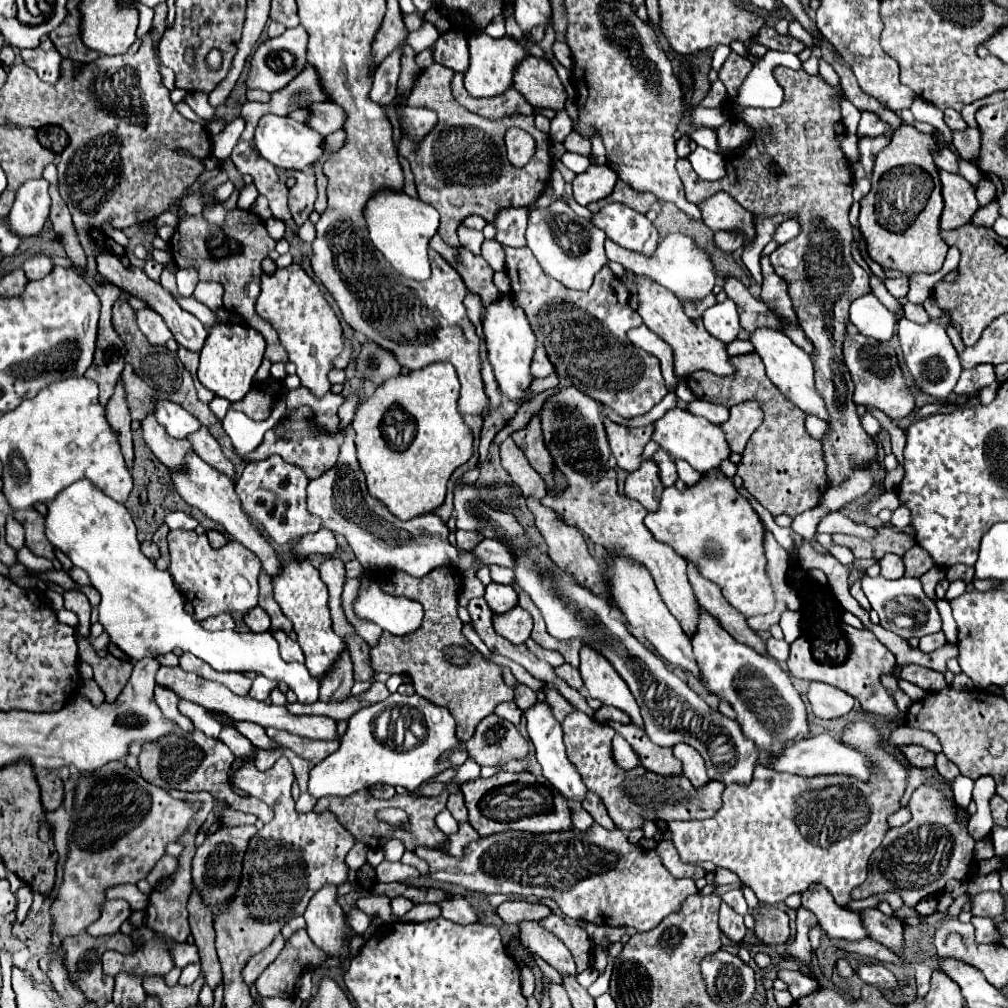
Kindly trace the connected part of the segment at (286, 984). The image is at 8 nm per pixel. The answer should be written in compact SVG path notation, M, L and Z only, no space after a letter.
M298 929L274 963L270 963L256 981L262 997L292 997L296 977L308 967L308 961L326 961L330 955L314 945L306 929Z

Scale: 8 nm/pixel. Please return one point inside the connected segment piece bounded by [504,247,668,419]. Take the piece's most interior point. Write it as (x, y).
(584, 332)

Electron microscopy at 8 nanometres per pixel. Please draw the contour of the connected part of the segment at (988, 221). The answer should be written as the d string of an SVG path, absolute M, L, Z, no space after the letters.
M992 201L988 207L980 207L978 213L972 217L972 223L978 226L992 227L998 219L998 203Z

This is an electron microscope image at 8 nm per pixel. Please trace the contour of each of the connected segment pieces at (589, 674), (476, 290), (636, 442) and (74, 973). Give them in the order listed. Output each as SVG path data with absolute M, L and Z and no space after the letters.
M584 645L580 649L580 673L590 697L600 699L604 705L618 707L632 717L632 723L642 727L640 707L630 693L624 679L616 673L612 663L602 653Z
M440 235L430 239L430 247L436 249L464 279L470 293L482 299L482 305L490 305L500 299L500 291L496 289L492 277L494 269L484 261L482 255L474 255L466 247L452 247L442 241Z
M604 419L604 427L606 427L606 433L608 433L610 451L618 459L618 467L622 467L628 473L636 471L642 463L642 459L640 459L642 449L652 439L654 425L632 429L632 427L616 425L616 423Z
M82 931L78 937L68 937L68 941L64 943L64 949L66 949L66 965L70 969L72 981L84 991L86 997L90 997L92 1001L98 1001L98 1005L104 1007L112 999L114 977L110 977L102 971L102 961L100 961L102 953L108 949L114 949L120 953L134 951L132 937L128 937L124 933L114 933L114 935L104 935L104 937L88 937L88 933Z

